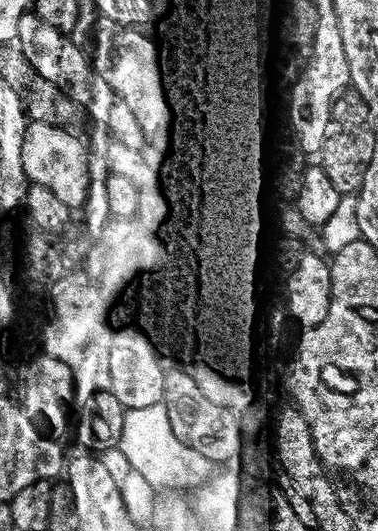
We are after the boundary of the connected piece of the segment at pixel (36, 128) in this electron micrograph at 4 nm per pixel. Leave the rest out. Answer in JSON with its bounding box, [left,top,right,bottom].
[22,121,92,209]

